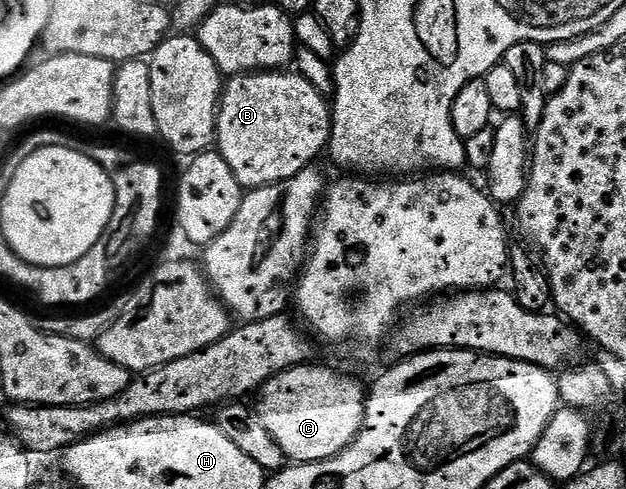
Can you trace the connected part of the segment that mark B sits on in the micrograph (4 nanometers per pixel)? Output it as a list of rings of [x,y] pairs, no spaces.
[[[294,69],[276,71],[251,71],[225,80],[222,102],[218,105],[218,129],[216,150],[228,161],[228,169],[236,173],[236,181],[244,189],[271,187],[273,183],[283,183],[305,167],[315,162],[318,154],[327,150],[330,142],[332,107],[327,96],[312,85]]]

